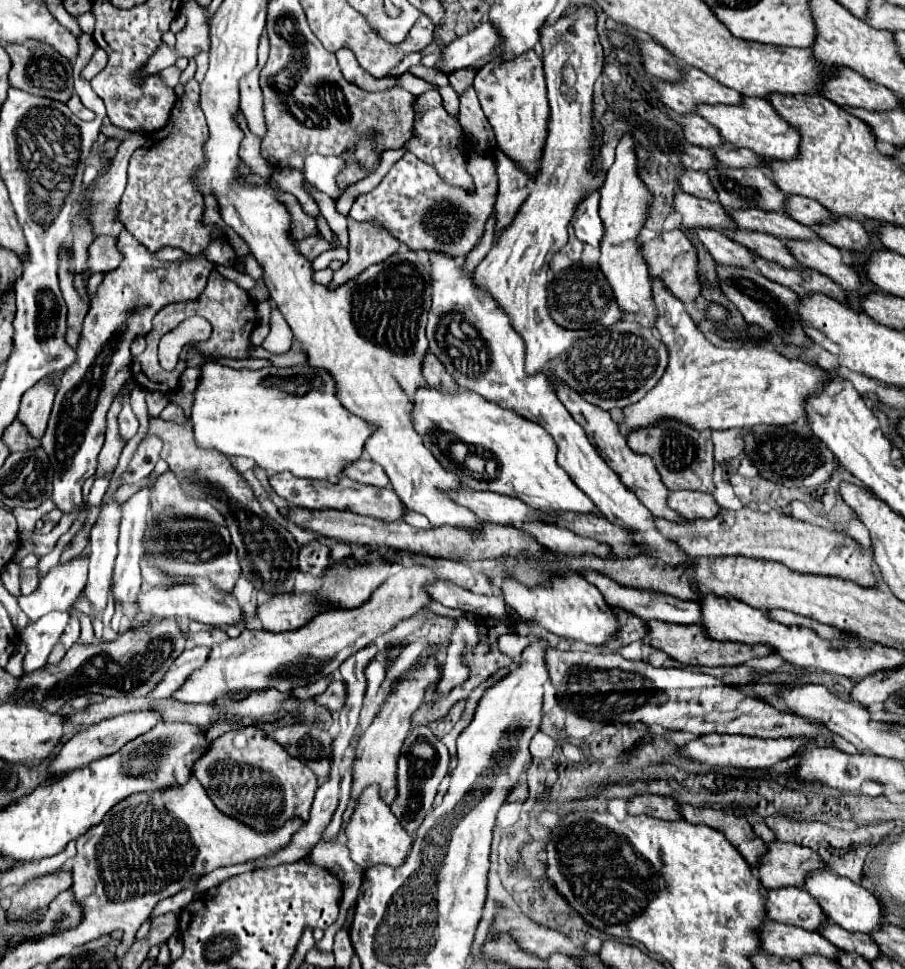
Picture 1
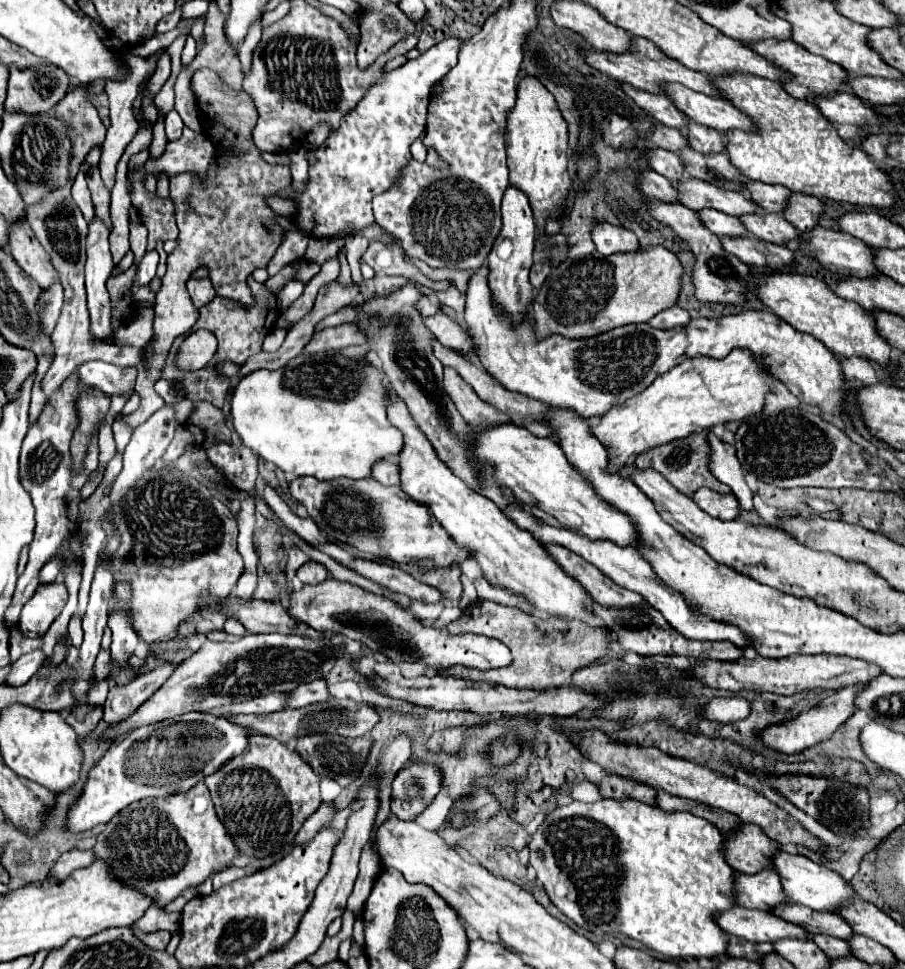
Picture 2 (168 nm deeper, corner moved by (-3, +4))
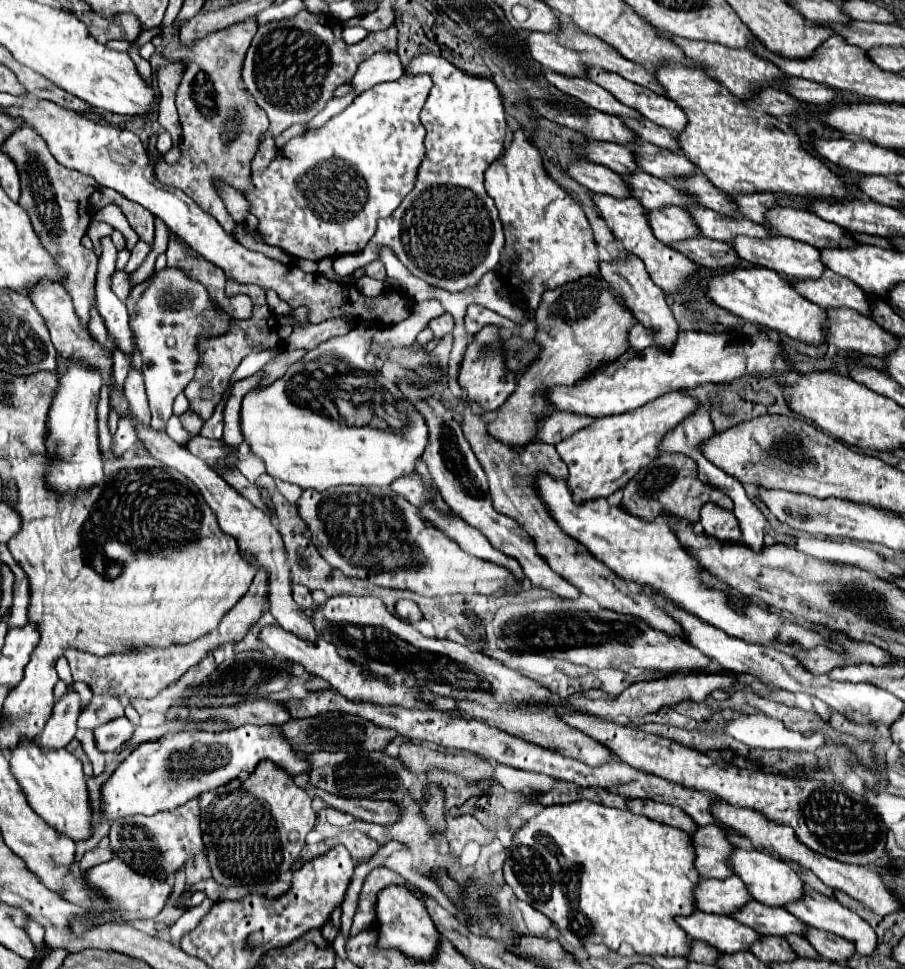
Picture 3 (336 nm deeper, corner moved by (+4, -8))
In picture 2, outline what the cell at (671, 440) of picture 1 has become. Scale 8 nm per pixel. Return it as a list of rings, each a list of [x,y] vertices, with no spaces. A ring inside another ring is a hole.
[[[696,432],[696,434],[690,434],[682,440],[676,440],[676,442],[670,442],[668,446],[660,446],[656,450],[648,450],[644,454],[640,454],[640,458],[636,458],[634,466],[644,470],[644,468],[652,468],[656,472],[660,472],[674,488],[678,488],[682,494],[690,496],[694,494],[698,488],[702,486],[708,486],[716,492],[730,492],[728,486],[724,486],[722,482],[716,482],[716,478],[712,476],[712,472],[708,470],[708,440],[704,438],[706,432]]]

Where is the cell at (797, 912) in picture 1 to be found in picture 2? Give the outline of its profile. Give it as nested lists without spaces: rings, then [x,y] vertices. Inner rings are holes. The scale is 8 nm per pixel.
[[[762,870],[758,874],[736,874],[734,902],[744,908],[768,912],[774,906],[788,902],[788,898],[784,898],[784,890],[780,890],[778,874],[774,870]]]

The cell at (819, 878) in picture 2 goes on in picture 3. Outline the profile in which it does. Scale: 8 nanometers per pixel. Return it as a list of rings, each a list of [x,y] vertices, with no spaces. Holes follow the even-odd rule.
[[[737,848],[731,858],[729,858],[729,864],[733,866],[735,874],[741,876],[741,880],[745,882],[749,894],[765,904],[765,906],[777,906],[777,908],[785,908],[787,904],[793,904],[797,900],[803,898],[805,894],[805,884],[801,882],[801,878],[797,876],[797,872],[783,860],[779,858],[771,858],[769,854],[761,852],[761,850],[743,850],[743,848]]]

